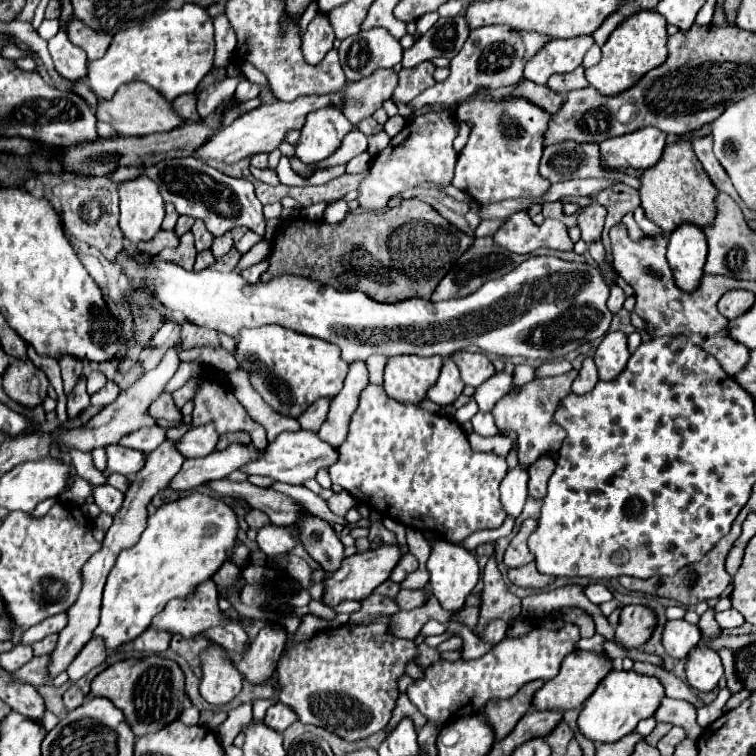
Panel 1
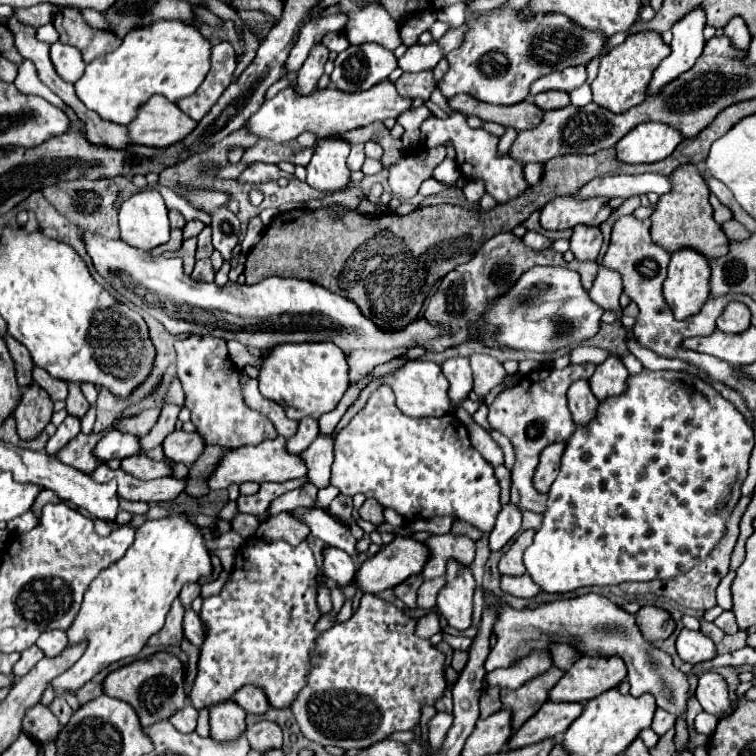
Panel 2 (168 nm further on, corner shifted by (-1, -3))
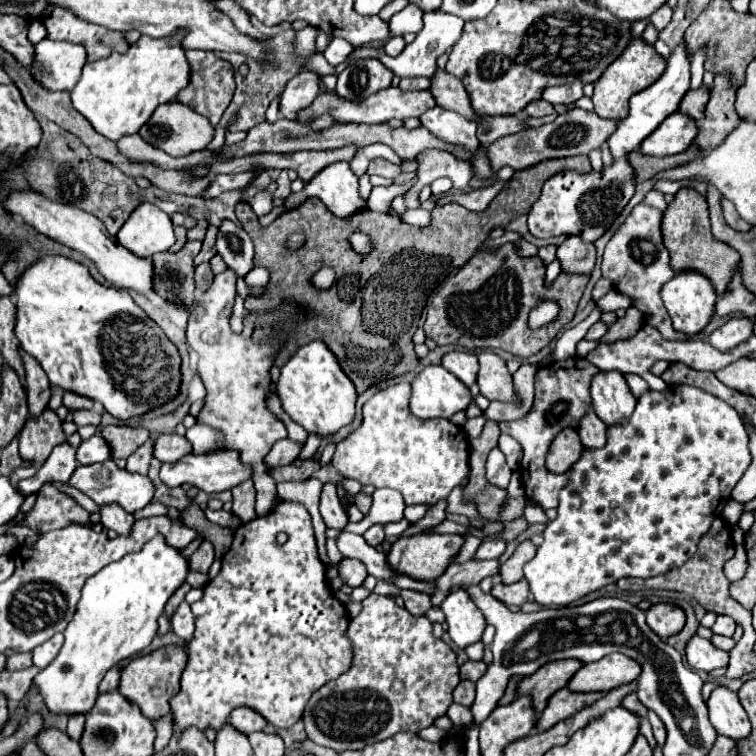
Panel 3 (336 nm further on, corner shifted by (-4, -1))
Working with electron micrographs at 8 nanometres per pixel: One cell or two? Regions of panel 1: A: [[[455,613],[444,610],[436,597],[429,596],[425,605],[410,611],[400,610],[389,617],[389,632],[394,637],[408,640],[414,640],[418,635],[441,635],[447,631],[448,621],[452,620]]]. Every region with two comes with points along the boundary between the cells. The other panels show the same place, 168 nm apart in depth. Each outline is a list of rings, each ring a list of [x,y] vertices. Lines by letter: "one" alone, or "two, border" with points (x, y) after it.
A: two, border (446, 624), (431, 619), (421, 627), (419, 634)

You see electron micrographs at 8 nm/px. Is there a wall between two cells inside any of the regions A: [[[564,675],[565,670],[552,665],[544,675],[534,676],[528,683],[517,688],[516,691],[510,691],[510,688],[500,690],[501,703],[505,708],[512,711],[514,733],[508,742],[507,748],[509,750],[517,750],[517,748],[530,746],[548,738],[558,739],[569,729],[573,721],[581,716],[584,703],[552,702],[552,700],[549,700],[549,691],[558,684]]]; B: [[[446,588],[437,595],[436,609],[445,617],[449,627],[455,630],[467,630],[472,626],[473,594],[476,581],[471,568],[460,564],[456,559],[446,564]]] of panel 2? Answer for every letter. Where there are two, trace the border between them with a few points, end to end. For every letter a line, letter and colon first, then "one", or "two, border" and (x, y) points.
A: two, border (548, 700), (532, 715), (514, 731)
B: one

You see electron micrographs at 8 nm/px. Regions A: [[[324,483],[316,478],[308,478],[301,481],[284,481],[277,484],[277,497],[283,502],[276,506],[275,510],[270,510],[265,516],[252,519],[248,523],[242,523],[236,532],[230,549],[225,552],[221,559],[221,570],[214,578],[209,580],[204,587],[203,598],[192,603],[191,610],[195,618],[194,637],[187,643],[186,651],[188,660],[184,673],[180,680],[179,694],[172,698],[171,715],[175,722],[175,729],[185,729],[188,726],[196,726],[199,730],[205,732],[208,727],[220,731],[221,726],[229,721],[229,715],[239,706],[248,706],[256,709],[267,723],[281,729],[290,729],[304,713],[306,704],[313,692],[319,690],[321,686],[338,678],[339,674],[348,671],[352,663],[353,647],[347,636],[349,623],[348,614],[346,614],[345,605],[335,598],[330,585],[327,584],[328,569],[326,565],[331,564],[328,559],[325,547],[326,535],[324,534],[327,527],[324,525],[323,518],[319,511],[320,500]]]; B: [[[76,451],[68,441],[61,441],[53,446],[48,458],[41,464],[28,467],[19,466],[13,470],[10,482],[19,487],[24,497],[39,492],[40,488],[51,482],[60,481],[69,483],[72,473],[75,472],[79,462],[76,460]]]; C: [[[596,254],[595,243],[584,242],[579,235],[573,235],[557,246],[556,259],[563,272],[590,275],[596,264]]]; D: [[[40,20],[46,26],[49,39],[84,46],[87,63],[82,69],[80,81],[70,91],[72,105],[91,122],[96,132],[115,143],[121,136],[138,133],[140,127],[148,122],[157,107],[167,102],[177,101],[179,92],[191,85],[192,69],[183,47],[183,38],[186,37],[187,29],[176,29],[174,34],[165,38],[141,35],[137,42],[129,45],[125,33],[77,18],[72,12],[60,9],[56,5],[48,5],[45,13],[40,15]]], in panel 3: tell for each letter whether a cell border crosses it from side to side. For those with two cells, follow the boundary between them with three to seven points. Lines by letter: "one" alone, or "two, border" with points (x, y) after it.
A: two, border (283, 501), (300, 503), (309, 514), (315, 535), (318, 557), (325, 565)
B: two, border (36, 466), (36, 471), (29, 478), (22, 478), (16, 484)
C: one
D: two, border (129, 45), (123, 52), (115, 50), (105, 57), (87, 61)

